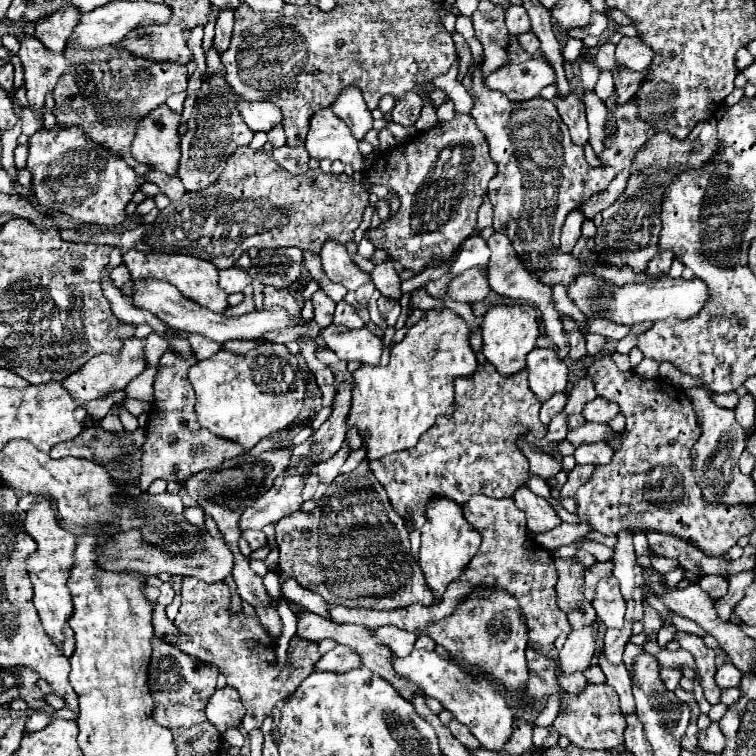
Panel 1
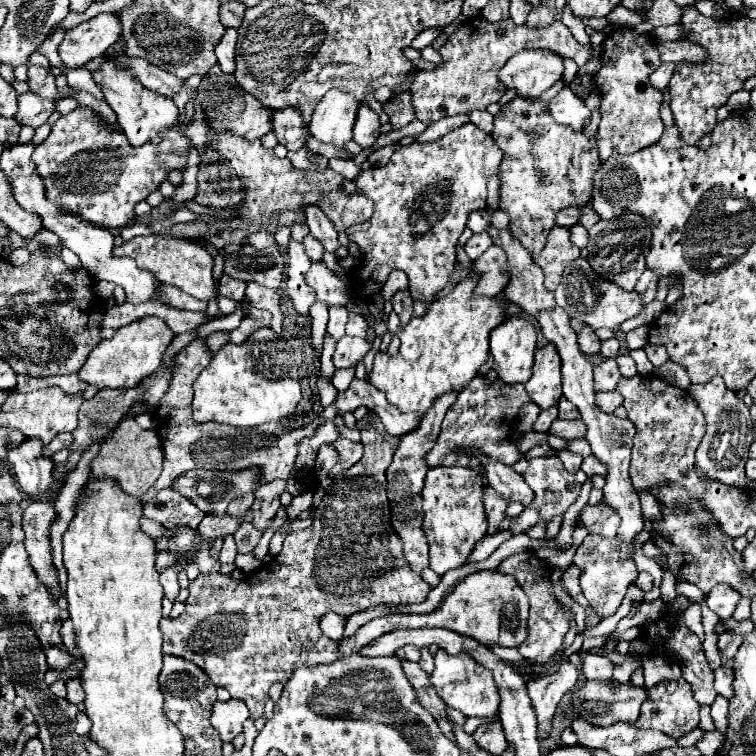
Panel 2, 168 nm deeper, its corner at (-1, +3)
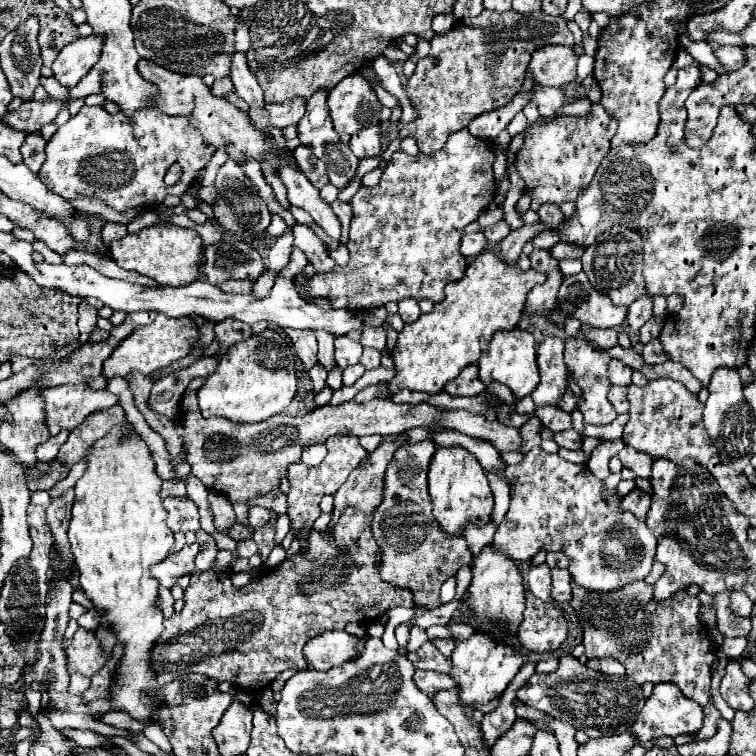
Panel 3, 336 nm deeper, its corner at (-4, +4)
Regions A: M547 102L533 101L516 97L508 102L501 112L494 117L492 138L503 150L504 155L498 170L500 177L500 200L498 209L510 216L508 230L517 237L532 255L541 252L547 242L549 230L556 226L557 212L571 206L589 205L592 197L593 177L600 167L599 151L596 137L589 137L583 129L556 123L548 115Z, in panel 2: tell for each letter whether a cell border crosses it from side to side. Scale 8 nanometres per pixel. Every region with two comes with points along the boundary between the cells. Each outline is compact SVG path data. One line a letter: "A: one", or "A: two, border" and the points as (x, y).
A: one

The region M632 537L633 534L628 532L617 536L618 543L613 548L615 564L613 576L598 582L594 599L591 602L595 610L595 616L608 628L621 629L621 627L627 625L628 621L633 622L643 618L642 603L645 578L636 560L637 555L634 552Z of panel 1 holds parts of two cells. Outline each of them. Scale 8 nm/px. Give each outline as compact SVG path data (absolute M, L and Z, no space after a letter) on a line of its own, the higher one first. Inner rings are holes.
M621 533L617 536L614 552L613 577L618 580L620 590L626 599L628 621L642 620L643 618L643 588L645 587L644 574L637 563L635 548L632 543L633 534Z
M611 576L598 582L592 607L595 616L608 628L621 629L628 623L626 599L624 599L618 580Z

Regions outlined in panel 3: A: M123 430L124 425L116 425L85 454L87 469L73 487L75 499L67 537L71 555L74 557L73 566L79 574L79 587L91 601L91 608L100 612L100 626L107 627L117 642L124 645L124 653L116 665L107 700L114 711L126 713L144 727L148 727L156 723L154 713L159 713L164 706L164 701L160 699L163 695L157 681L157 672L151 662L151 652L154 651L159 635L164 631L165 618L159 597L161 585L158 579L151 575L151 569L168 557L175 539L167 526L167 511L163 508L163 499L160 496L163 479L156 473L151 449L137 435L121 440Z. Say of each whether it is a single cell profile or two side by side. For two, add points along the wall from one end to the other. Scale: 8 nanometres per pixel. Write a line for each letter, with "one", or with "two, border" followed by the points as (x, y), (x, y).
A: one

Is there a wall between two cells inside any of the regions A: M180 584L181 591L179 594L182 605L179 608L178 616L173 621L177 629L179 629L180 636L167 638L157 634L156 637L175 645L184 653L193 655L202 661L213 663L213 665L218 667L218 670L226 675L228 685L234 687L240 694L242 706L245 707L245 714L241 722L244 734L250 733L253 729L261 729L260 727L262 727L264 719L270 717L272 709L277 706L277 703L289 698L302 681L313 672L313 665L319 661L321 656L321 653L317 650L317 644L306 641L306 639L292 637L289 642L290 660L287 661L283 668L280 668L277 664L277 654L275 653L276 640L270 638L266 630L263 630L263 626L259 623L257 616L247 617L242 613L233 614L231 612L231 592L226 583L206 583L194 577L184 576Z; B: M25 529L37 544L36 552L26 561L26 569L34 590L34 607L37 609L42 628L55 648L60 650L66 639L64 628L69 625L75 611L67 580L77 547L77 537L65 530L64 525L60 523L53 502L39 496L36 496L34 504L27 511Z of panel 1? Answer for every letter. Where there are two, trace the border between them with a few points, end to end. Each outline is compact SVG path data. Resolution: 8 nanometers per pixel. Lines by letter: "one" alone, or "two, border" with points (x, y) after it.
A: one
B: one

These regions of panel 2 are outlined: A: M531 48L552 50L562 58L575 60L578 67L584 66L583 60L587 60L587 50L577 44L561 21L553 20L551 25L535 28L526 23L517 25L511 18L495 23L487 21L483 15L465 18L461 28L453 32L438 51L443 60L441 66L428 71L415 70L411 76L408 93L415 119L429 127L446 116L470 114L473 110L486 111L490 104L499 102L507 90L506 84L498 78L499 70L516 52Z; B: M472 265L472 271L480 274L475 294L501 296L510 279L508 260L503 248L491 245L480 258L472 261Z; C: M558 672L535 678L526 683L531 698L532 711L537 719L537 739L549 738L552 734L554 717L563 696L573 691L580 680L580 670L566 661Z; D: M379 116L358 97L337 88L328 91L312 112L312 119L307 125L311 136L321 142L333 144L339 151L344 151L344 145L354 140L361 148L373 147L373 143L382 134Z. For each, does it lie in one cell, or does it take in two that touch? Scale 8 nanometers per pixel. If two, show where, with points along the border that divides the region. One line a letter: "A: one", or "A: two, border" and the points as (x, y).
A: one
B: one
C: one
D: two, border (362, 102), (357, 110), (356, 119), (353, 124), (352, 139)

